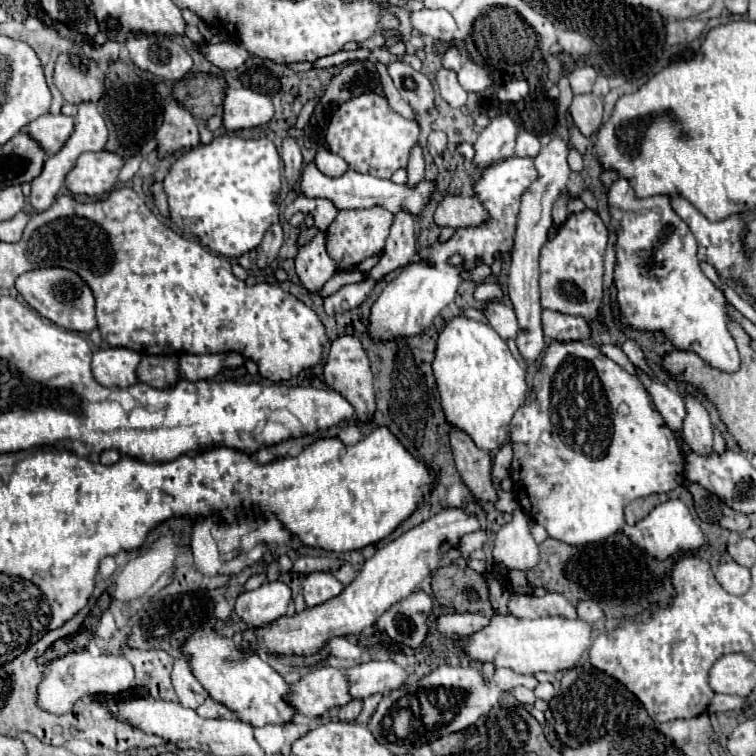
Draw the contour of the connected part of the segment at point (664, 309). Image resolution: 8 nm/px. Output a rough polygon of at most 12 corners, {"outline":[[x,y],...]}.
{"outline":[[608,190],[622,320],[722,372],[726,298],[664,194]]}

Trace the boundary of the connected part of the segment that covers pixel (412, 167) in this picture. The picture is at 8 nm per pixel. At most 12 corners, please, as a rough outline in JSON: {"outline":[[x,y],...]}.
{"outline":[[414,146],[408,164],[408,186],[424,180],[424,158],[420,146]]}

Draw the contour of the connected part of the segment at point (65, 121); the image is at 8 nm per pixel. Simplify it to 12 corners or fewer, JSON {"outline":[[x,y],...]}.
{"outline":[[42,114],[28,132],[56,154],[72,136],[74,116]]}

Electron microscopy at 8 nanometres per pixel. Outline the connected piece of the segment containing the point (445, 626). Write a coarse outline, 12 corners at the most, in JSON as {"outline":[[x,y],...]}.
{"outline":[[446,614],[436,628],[442,634],[472,636],[490,624],[484,614]]}

